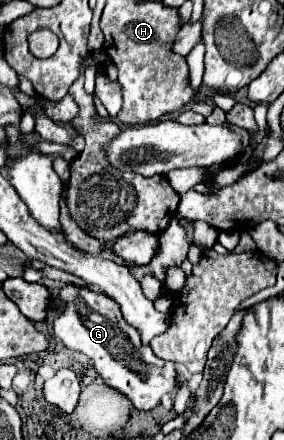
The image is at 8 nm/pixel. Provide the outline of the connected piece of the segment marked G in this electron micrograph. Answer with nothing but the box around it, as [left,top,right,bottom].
[53,283,177,411]

